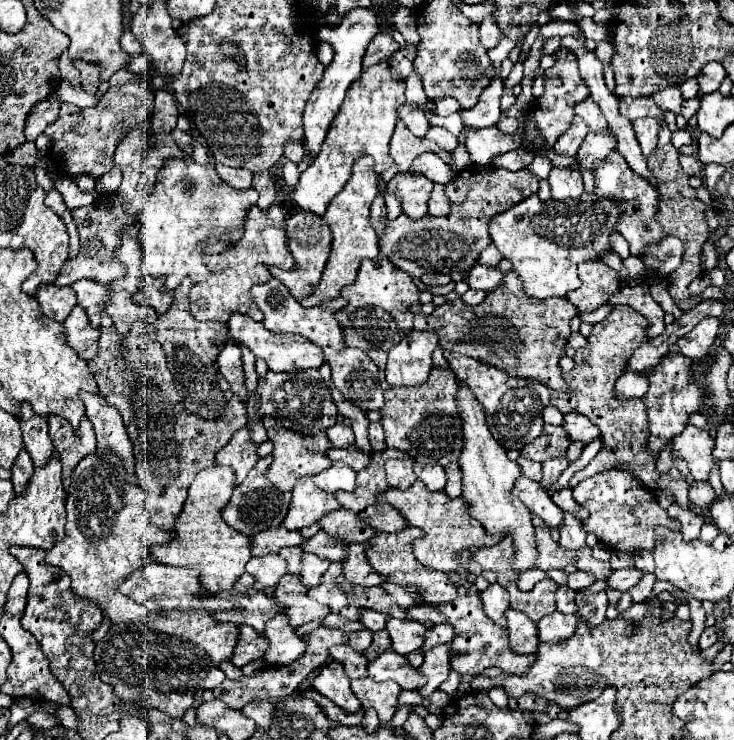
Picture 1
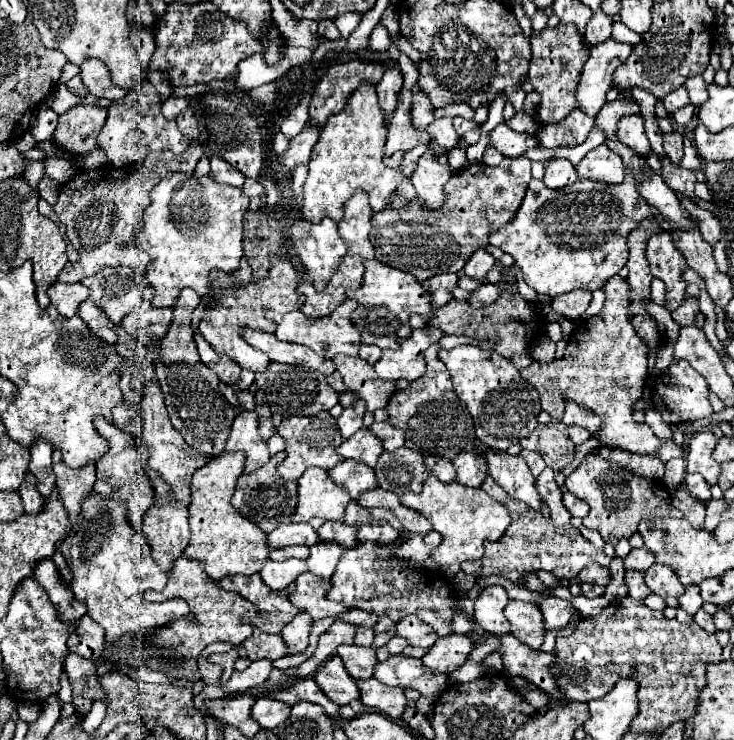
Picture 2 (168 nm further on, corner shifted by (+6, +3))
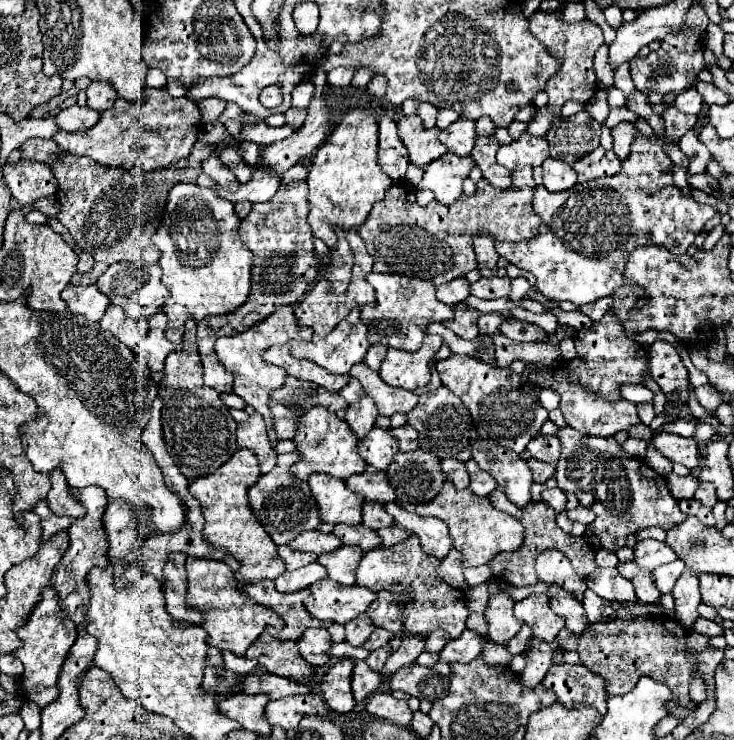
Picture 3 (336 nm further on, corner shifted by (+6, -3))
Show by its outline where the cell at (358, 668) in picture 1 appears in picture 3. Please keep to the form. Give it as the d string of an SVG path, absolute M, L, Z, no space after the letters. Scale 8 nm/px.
M355 660L355 666L353 666L353 696L357 702L365 700L369 694L373 694L379 684L381 684L381 674L371 670L365 660Z

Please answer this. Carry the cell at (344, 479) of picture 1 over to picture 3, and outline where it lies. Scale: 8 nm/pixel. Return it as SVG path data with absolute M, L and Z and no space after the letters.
M367 466L365 472L361 474L353 474L345 480L345 486L355 492L361 494L365 500L373 500L373 502L393 502L395 500L395 492L389 488L389 480L385 476L385 472Z

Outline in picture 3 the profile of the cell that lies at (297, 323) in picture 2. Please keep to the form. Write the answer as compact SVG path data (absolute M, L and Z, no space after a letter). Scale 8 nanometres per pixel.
M351 310L349 316L345 316L325 338L317 340L317 342L301 342L301 340L289 340L289 348L291 354L295 358L303 358L303 360L311 360L319 366L323 366L325 370L329 370L331 374L347 374L349 368L357 362L363 360L363 356L367 354L369 342L367 342L367 326L363 324L359 310Z

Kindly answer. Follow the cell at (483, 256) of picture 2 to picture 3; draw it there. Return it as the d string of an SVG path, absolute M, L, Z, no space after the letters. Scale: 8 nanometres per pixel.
M475 236L473 246L475 246L475 256L477 256L479 268L495 268L497 266L499 254L495 252L495 240L493 238Z

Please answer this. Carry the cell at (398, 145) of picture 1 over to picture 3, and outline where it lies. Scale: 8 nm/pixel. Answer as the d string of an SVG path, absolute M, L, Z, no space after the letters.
M411 114L411 116L403 116L397 122L397 128L401 132L401 140L409 150L409 162L417 164L417 166L425 166L433 160L437 160L439 156L443 156L447 152L447 148L439 142L439 128L431 128L425 130L421 124L421 118Z

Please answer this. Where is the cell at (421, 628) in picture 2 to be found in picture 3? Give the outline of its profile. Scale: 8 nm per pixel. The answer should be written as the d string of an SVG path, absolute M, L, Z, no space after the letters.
M435 630L431 634L425 636L425 652L431 652L431 654L439 654L441 648L449 642L451 638L443 632L443 630Z

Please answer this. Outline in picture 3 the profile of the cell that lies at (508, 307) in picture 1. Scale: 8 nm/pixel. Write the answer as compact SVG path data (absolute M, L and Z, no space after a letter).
M457 304L455 306L455 316L451 320L445 320L443 324L449 330L453 330L457 336L461 336L463 340L475 340L479 336L477 318L479 318L479 312L475 308Z

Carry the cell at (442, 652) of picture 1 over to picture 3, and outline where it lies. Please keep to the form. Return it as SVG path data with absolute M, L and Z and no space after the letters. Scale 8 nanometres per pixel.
M465 630L459 638L449 640L439 652L439 662L445 664L467 664L481 654L481 636L473 630Z

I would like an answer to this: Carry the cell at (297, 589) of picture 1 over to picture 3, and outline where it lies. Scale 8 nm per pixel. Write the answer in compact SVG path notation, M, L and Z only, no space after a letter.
M319 580L309 586L309 596L303 600L307 612L325 622L347 624L355 616L367 612L369 604L377 598L377 594L359 586L345 586L333 580Z

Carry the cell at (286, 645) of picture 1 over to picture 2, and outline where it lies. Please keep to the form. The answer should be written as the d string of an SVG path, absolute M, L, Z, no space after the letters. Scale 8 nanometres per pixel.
M301 612L281 630L285 644L289 646L289 654L297 654L297 652L303 652L307 648L311 626L313 626L313 620L309 618L309 614Z

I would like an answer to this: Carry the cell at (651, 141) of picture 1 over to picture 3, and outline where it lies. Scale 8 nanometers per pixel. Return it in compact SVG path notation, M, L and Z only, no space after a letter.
M619 122L619 124L611 130L611 136L613 136L613 140L615 140L613 152L615 152L621 160L625 160L625 158L629 156L629 148L631 148L635 136L637 136L635 124L631 124L631 122Z

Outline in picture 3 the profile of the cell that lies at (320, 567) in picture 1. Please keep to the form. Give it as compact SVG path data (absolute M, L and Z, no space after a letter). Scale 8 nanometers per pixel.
M341 546L329 554L317 558L319 564L325 566L327 578L341 584L355 584L355 570L363 556L363 550L357 546Z

